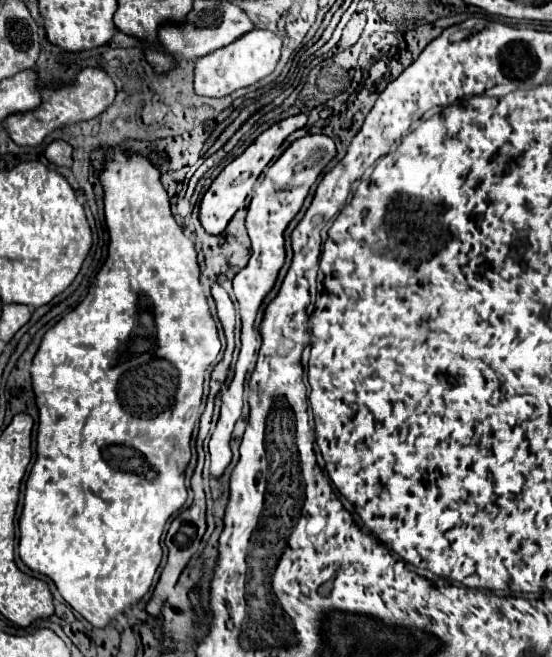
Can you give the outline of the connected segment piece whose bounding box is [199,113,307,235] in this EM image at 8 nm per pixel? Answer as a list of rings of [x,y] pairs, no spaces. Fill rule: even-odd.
[[[293,115],[289,119],[283,119],[275,125],[271,125],[267,131],[263,131],[245,151],[243,155],[239,155],[235,161],[231,161],[219,175],[217,179],[211,183],[211,187],[207,189],[207,193],[201,199],[199,205],[199,221],[203,225],[203,229],[211,235],[219,235],[225,231],[227,223],[231,221],[231,217],[237,213],[237,209],[241,209],[245,205],[245,199],[253,193],[255,181],[261,175],[261,171],[267,167],[267,163],[277,155],[277,149],[281,147],[281,143],[297,129],[301,129],[307,123],[307,115]]]

